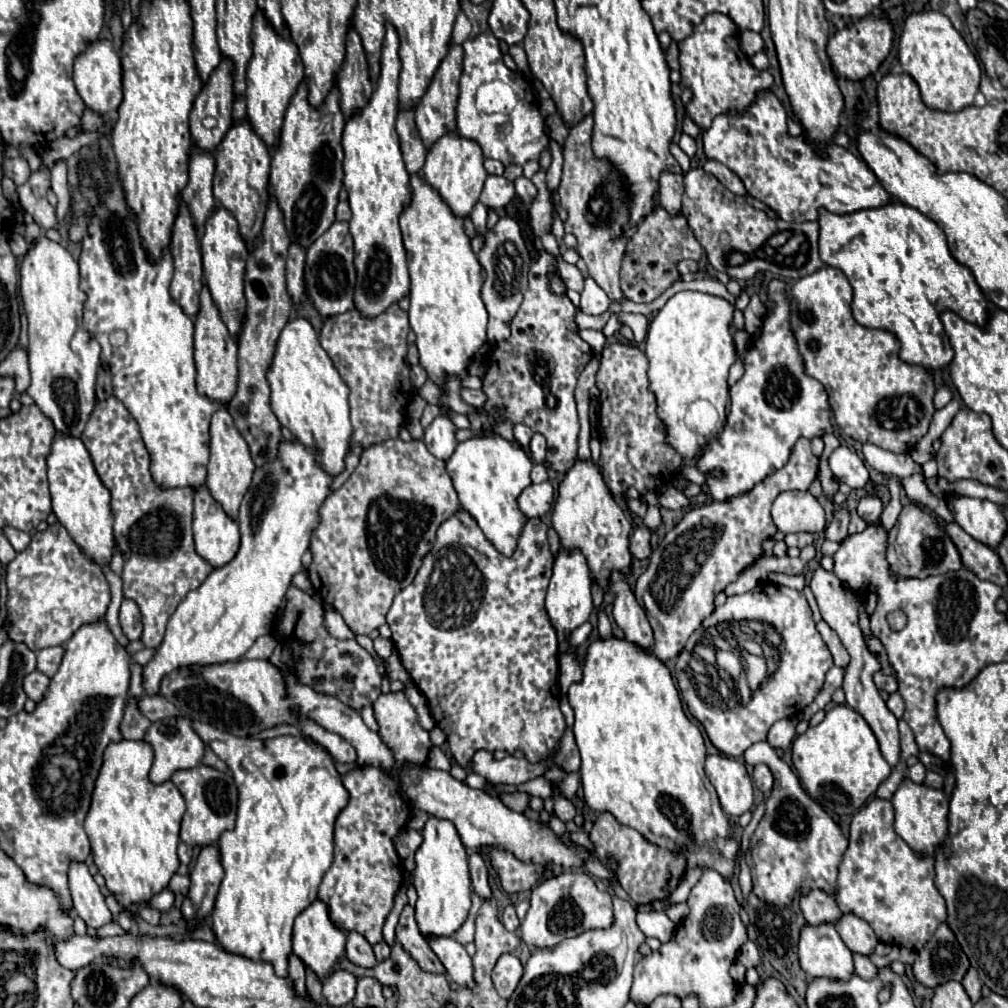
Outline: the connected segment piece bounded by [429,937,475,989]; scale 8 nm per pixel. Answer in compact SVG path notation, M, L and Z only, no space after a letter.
M437 937L437 939L429 939L429 947L445 965L447 975L453 983L465 989L475 987L475 971L471 965L473 959L467 955L461 943L457 943L453 937Z

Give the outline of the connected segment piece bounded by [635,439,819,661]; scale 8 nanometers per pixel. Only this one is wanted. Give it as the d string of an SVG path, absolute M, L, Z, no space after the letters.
M799 439L795 443L791 459L787 461L785 467L781 467L779 471L765 477L749 493L743 493L743 495L733 497L723 503L711 501L711 503L697 505L697 507L689 509L685 513L685 517L659 541L657 549L649 557L647 571L637 579L637 585L635 585L635 597L637 597L639 605L643 605L647 619L655 633L655 645L653 645L655 657L659 657L661 661L667 661L667 659L673 659L679 655L679 651L685 647L689 635L701 625L701 621L707 615L713 613L715 595L725 591L725 587L729 583L737 581L737 577L745 569L755 565L755 561L763 555L763 541L777 533L777 527L771 519L771 505L773 505L775 497L783 491L795 491L795 489L807 491L809 485L815 481L817 473L819 473L819 457L813 455L809 439Z

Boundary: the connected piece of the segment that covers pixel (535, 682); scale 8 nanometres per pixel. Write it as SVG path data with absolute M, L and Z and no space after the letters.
M457 511L453 517L449 517L439 527L437 541L435 541L431 553L423 559L423 565L421 565L415 581L409 587L405 587L401 593L397 593L393 599L393 605L387 613L387 623L389 623L391 633L393 633L391 639L395 643L395 649L401 657L401 663L407 669L411 681L427 697L429 711L435 719L435 725L445 733L447 743L449 743L449 751L453 753L455 761L463 769L469 769L471 757L475 755L475 749L487 749L491 753L493 751L505 751L507 755L513 755L517 749L521 749L529 761L541 761L555 749L559 737L565 731L565 717L559 709L559 687L557 687L557 671L559 671L557 635L555 635L555 629L551 627L547 611L545 611L545 593L547 593L547 585L551 579L551 569L553 569L553 555L551 555L549 543L547 543L547 527L541 519L529 519L527 521L527 525L519 537L517 553L513 557L505 557L487 541L487 537L483 535L479 525L475 523L475 519L467 511Z

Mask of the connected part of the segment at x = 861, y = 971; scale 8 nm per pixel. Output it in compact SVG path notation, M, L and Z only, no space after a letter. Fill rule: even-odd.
M855 955L853 961L855 961L855 973L857 973L859 977L863 977L863 979L875 979L875 977L877 977L877 967L871 963L869 957L865 957L865 955Z

